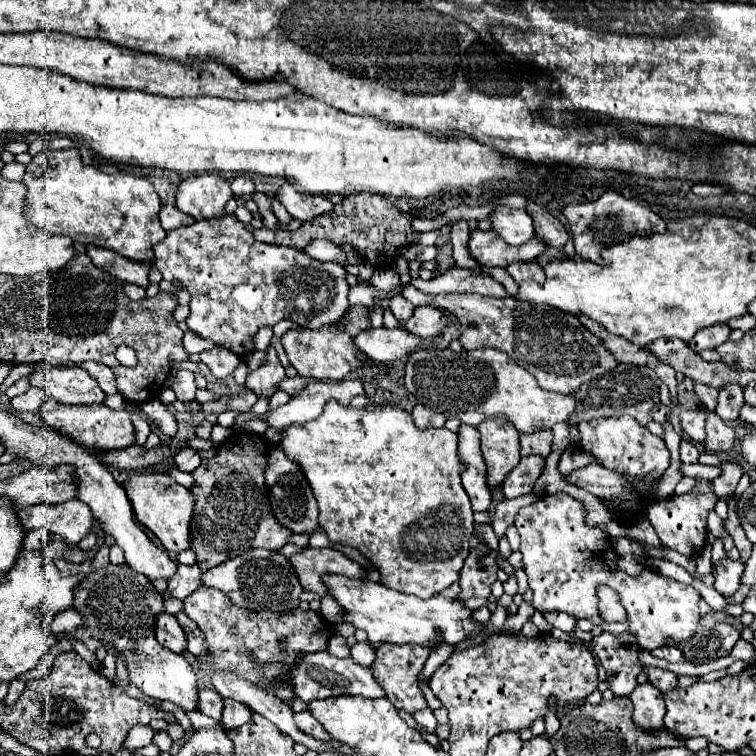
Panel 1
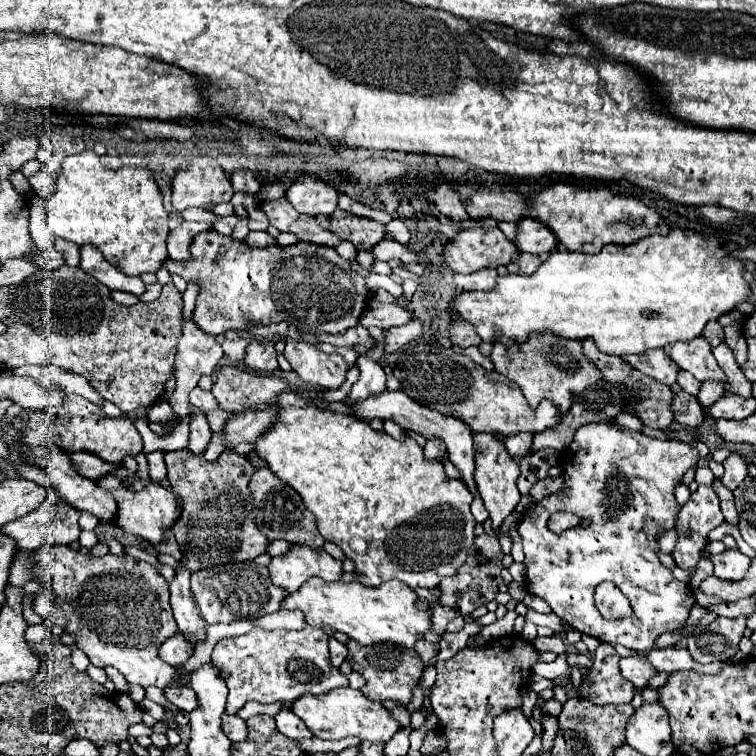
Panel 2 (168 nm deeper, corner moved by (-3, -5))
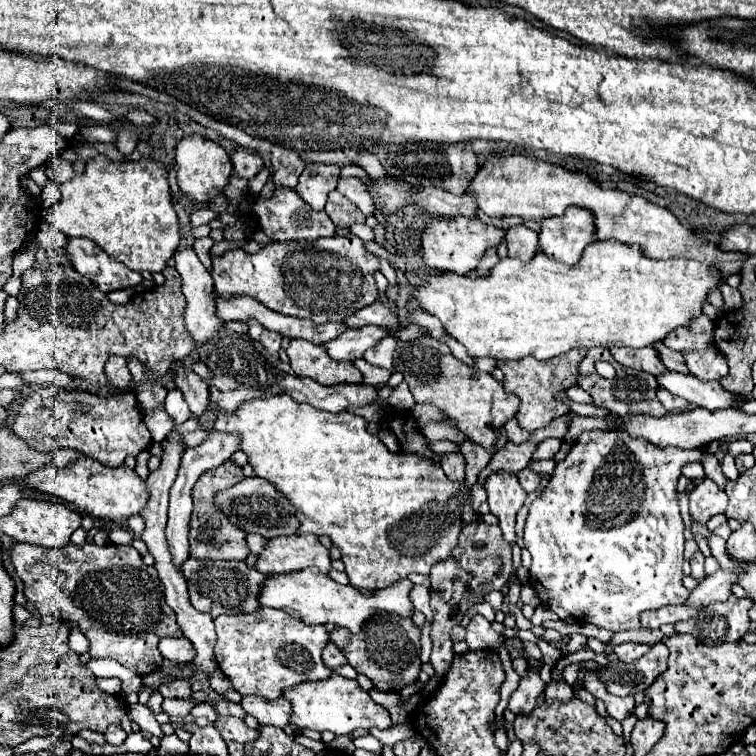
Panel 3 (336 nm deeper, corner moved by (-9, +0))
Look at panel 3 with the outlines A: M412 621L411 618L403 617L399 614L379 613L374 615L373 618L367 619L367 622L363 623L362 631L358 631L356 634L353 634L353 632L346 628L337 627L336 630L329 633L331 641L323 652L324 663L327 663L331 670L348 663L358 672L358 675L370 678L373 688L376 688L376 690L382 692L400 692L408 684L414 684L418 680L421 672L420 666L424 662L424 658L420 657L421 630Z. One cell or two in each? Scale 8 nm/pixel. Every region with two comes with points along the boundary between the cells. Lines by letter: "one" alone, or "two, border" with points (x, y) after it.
A: two, border (330, 641), (341, 651), (347, 662)

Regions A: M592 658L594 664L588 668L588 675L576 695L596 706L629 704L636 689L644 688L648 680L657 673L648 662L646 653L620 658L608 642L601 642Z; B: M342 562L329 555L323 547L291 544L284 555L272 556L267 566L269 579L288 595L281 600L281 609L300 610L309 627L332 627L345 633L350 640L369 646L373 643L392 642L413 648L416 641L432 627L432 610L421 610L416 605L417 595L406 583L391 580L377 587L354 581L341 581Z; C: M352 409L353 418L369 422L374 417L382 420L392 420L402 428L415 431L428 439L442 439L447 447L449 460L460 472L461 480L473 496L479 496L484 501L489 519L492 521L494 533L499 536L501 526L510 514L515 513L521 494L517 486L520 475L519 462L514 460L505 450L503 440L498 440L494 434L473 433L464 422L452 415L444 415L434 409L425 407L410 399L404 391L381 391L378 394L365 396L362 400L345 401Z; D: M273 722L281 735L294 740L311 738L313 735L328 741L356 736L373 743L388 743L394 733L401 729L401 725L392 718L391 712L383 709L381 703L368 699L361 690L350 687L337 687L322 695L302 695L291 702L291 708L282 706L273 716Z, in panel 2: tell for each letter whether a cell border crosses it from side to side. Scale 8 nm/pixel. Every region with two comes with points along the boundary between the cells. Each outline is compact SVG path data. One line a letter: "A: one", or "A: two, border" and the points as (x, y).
A: two, border (621, 658), (618, 662), (620, 673), (636, 688)
B: two, border (339, 580), (328, 581), (319, 576), (311, 576), (289, 593)
C: two, border (473, 433), (471, 435), (474, 451), (473, 480), (479, 495)
D: two, border (291, 708), (302, 721), (313, 734)

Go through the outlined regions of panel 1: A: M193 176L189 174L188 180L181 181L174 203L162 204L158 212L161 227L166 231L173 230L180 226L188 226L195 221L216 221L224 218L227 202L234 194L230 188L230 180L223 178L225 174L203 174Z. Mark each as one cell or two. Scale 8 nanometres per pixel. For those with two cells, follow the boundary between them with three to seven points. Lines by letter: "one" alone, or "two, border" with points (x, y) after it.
A: two, border (172, 204), (184, 213), (196, 220)

